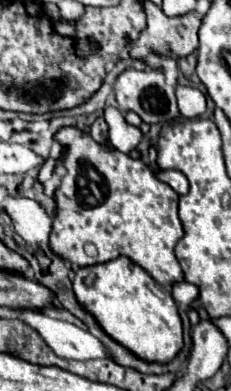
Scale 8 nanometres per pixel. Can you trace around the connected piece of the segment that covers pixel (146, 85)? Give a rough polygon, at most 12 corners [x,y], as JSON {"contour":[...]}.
{"contour":[[124,70],[118,108],[148,124],[180,116],[162,70]]}

